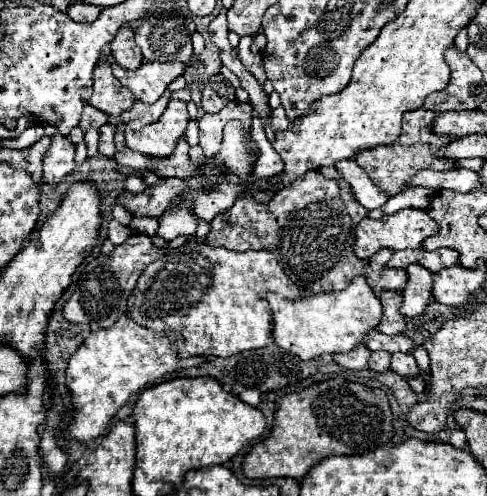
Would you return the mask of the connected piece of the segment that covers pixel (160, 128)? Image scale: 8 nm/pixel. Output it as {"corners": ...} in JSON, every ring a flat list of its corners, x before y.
{"corners":[[171,100,159,122,143,126,141,130,127,128,125,142,131,150,137,150,147,156,165,158,175,150,177,140,183,136,187,122,189,116,187,116,185,102]]}

